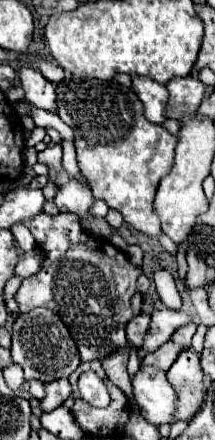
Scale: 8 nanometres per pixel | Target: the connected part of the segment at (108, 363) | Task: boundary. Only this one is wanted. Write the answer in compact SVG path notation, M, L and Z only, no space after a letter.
M130 344L124 346L124 350L116 350L116 354L110 354L108 358L104 358L102 366L110 378L112 384L116 384L120 390L124 390L124 394L128 396L130 404L134 404L134 398L132 398L132 386L130 386L130 374L126 370L126 364L128 364L128 356L130 356Z

